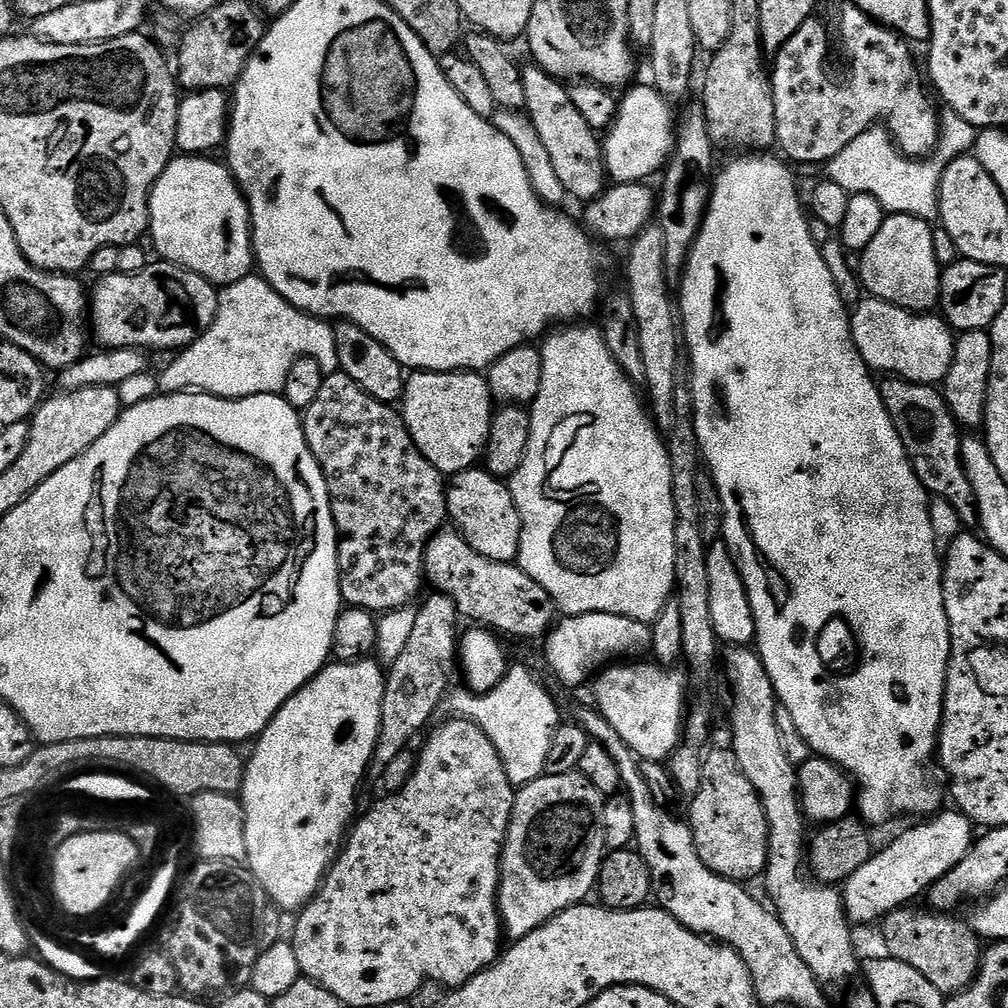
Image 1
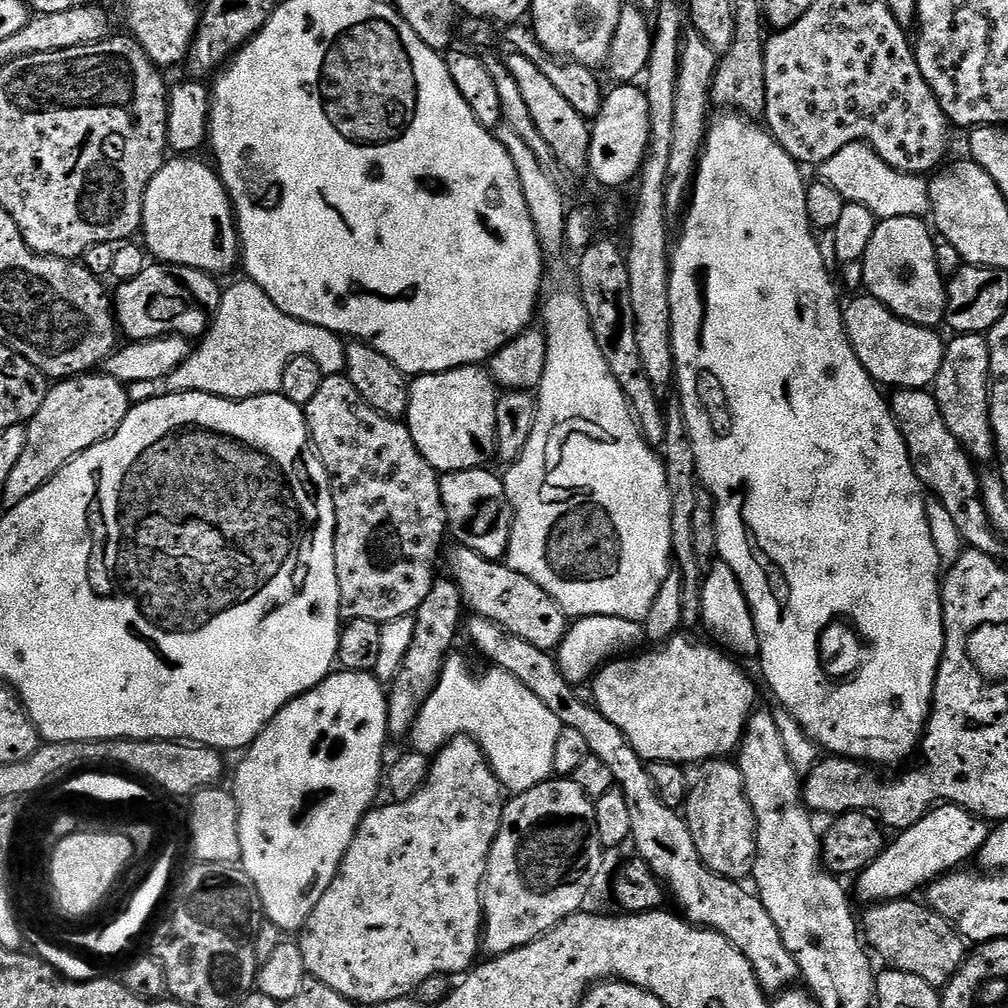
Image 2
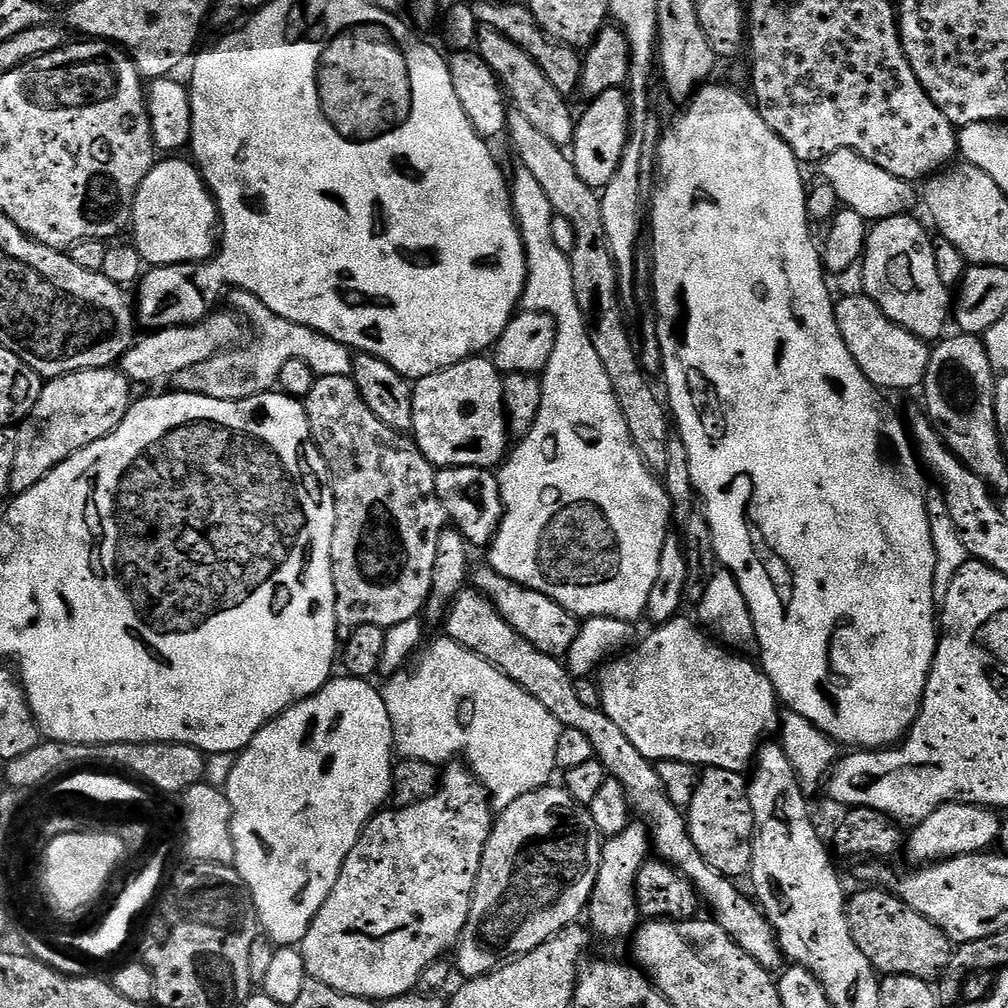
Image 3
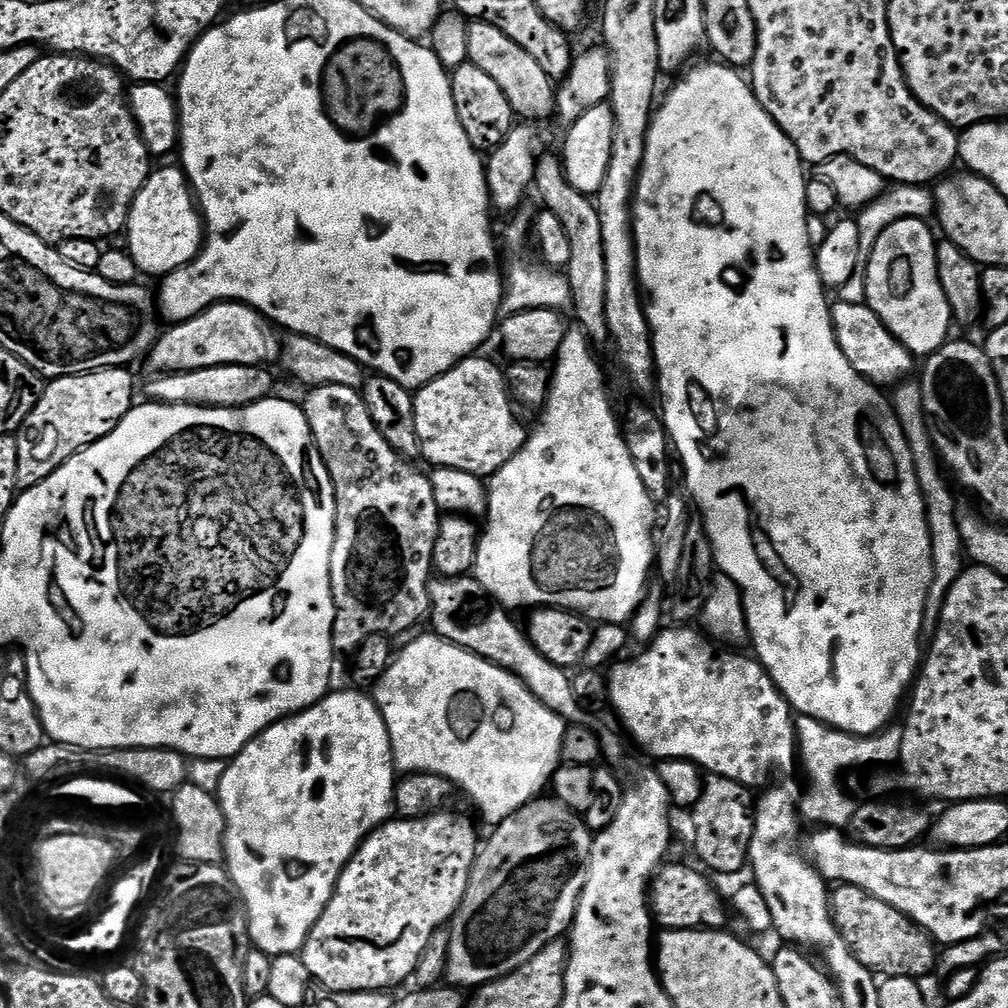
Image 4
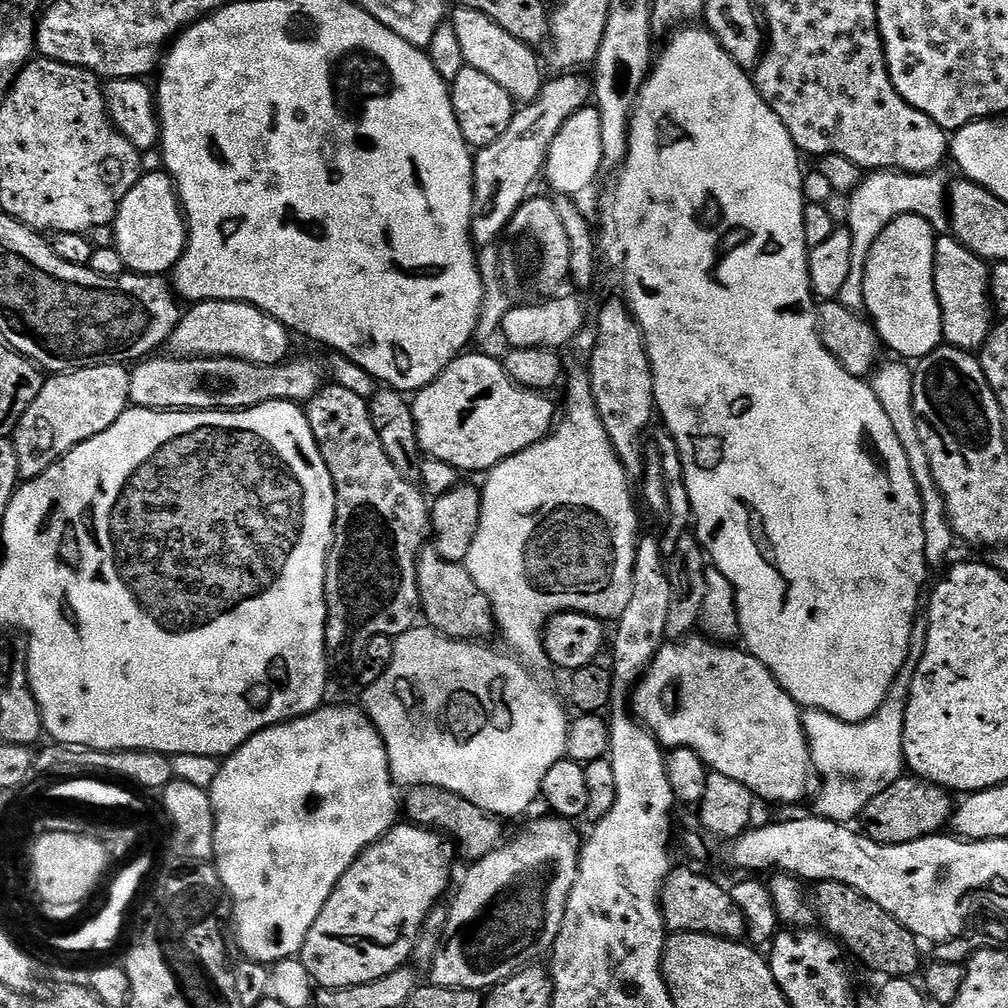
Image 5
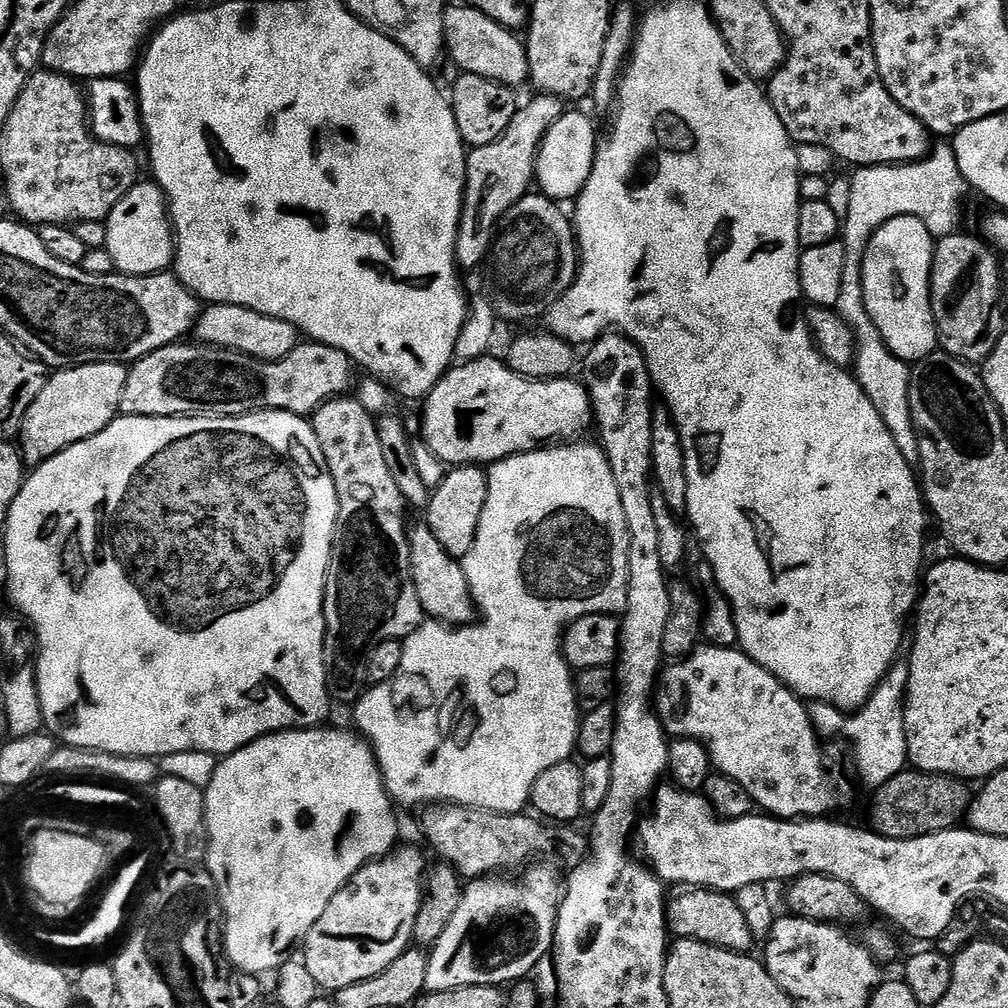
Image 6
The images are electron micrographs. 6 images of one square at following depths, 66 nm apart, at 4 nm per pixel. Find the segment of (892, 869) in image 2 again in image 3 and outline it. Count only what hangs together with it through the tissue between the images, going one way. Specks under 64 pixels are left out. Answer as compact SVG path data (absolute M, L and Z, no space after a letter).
M944 804L930 818L911 829L906 840L906 853L915 863L927 866L954 856L974 856L989 851L991 844L1000 839L1001 817L991 808L981 808L978 804Z

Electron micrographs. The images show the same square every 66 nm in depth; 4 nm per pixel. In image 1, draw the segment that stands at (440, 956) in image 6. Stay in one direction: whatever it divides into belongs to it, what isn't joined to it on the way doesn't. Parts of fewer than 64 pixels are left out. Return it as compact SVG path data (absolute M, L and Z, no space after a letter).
M579 770L570 774L540 776L517 791L508 833L504 839L504 852L500 855L500 893L496 895L500 922L509 941L526 938L526 934L538 930L538 926L562 910L585 903L591 897L588 896L591 892L593 895L606 855L602 830L605 799Z

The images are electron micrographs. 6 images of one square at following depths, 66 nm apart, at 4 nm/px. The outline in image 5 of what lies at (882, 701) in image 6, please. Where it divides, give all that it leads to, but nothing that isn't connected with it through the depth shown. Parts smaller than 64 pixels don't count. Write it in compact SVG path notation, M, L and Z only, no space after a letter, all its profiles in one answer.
M901 674L888 691L884 705L861 724L842 722L826 714L826 710L806 708L801 711L802 726L812 755L812 767L815 775L820 775L820 793L816 796L815 815L830 822L851 825L863 817L870 798L882 794L882 790L905 775L904 727L910 689L911 675Z

